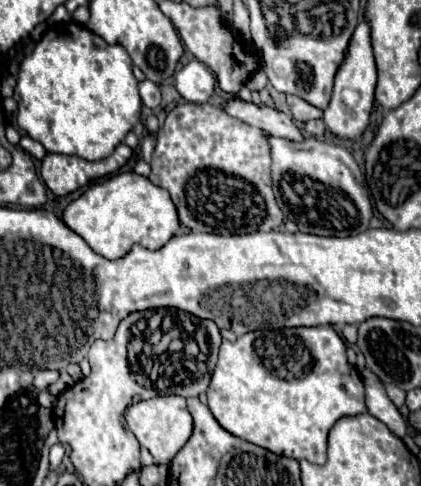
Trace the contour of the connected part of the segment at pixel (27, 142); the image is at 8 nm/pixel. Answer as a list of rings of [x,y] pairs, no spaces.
[[[23,134],[21,136],[21,142],[19,142],[19,146],[25,150],[25,152],[29,152],[31,156],[35,156],[35,158],[43,158],[47,152],[45,152],[45,148],[37,142],[37,140],[33,140],[31,136],[27,136],[27,134]]]

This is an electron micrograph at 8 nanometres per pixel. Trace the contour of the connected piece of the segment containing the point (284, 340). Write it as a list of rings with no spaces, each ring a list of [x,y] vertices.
[[[331,326],[255,330],[239,336],[235,342],[223,340],[207,388],[207,404],[215,420],[227,432],[267,448],[273,454],[293,460],[309,460],[313,464],[323,464],[327,460],[327,432],[339,418],[367,412],[361,374],[347,362],[345,344]]]

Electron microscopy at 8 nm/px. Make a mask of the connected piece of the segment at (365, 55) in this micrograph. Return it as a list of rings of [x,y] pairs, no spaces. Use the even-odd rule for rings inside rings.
[[[363,16],[353,30],[353,36],[349,40],[347,52],[343,56],[343,62],[335,74],[335,88],[329,106],[325,108],[323,122],[325,126],[339,138],[349,138],[357,140],[363,130],[369,124],[369,114],[373,108],[373,96],[375,96],[375,84],[377,84],[377,70],[375,70],[375,60],[373,60],[373,50],[371,50],[371,38],[369,38],[369,22],[367,16]]]

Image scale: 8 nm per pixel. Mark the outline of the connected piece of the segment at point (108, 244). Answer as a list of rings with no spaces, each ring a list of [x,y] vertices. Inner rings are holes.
[[[135,172],[93,182],[63,210],[63,222],[75,234],[79,234],[95,254],[107,260],[123,258],[135,244],[141,244],[149,250],[159,250],[181,226],[179,216],[175,216],[175,204],[171,204],[171,196]]]

